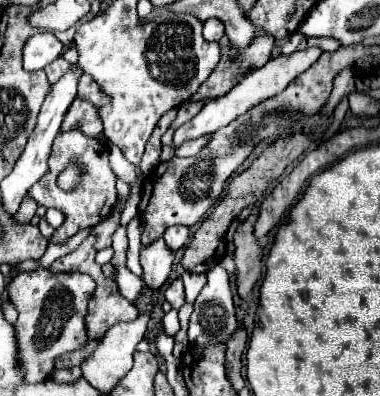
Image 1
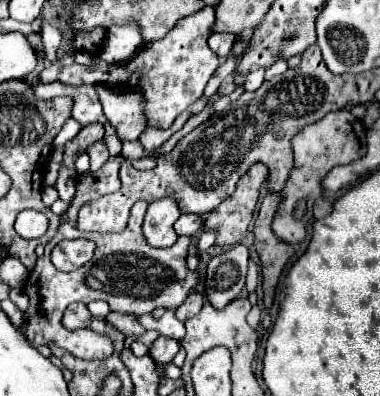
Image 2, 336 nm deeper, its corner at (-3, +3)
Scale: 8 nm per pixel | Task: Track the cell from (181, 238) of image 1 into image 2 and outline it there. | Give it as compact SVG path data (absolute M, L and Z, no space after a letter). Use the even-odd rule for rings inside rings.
M181 215L175 223L177 235L187 235L187 237L193 237L195 233L199 233L201 227L203 227L203 219L199 215Z

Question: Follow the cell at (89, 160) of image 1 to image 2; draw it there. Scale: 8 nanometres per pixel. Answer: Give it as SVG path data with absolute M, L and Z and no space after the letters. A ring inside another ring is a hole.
M109 159L97 173L95 173L95 183L97 185L93 185L93 189L91 191L79 191L79 197L73 197L73 201L71 201L71 205L69 205L69 211L67 211L67 217L69 217L69 223L65 223L65 225L61 225L59 227L59 231L57 231L57 235L45 245L45 255L43 257L39 257L37 259L37 265L35 265L35 269L31 271L31 277L29 277L29 281L27 281L27 289L25 289L25 293L29 291L29 289L37 289L39 291L39 297L41 297L41 301L39 301L39 305L31 305L29 307L29 311L25 313L25 329L27 329L27 337L29 337L29 341L37 347L37 345L47 345L49 341L55 341L55 345L59 345L59 347L63 347L63 349L67 349L69 353L73 353L75 357L81 357L81 359L103 359L103 357L109 357L111 355L111 349L95 349L95 347L91 347L91 343L83 343L83 335L75 335L75 331L67 331L63 325L61 325L61 317L63 317L63 311L67 309L67 305L71 305L71 303L91 303L91 301L97 301L97 299L101 299L101 301L107 301L109 303L109 307L111 307L111 311L117 311L117 313L131 313L131 315L143 315L143 313L151 313L153 309L157 309L157 307L165 307L165 309L177 309L179 305L183 305L183 301L189 297L189 293L195 289L195 285L199 283L199 271L195 269L195 271L191 271L191 269L187 269L187 247L189 247L189 243L191 243L191 239L187 236L181 236L178 238L177 242L173 247L165 247L165 249L157 249L157 247L151 247L151 245L147 245L147 241L145 241L145 237L143 237L143 233L141 233L141 223L143 223L143 217L145 217L145 211L147 211L147 207L149 207L149 203L147 201L139 201L139 203L135 203L133 205L133 211L131 211L131 215L129 215L129 221L127 221L127 227L123 229L123 231L119 231L119 233L89 233L89 231L79 231L79 229L75 229L75 223L77 223L77 211L85 205L85 203L89 203L89 201L93 201L93 199L99 199L99 197L103 197L103 195L107 195L107 193L115 193L117 189L119 189L119 165L121 165L121 161L119 159ZM77 237L87 237L87 239L91 239L91 241L95 241L95 245L97 245L97 251L95 251L95 257L85 265L85 267L81 267L77 273L61 273L61 271L57 271L55 269L55 265L51 263L51 259L49 259L49 255L51 255L51 249L59 243L59 241L63 241L63 239L77 239Z

